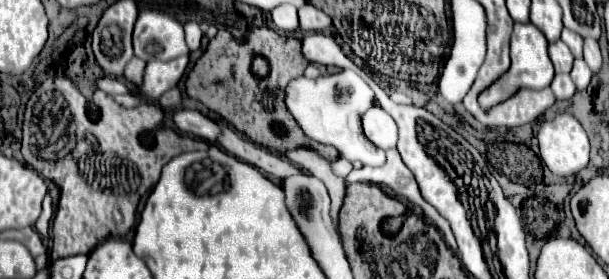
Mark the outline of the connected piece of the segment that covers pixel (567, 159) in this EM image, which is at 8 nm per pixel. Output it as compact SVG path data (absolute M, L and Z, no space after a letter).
M569 113L543 121L537 141L541 161L559 177L575 175L589 163L589 137L581 123Z

